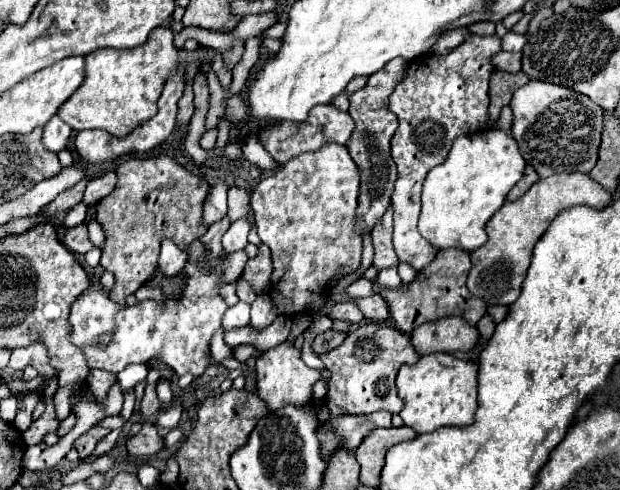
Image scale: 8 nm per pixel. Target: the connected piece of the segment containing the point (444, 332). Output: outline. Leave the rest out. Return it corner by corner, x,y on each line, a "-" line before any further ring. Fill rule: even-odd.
446,316
418,326
412,332
412,344
420,356
432,352
468,352
476,346
480,334
464,318

